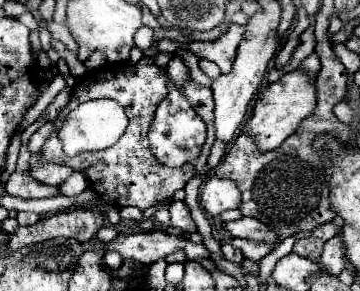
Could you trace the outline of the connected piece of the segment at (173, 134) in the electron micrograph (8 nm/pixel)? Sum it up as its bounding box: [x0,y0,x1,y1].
[148,57,206,167]

